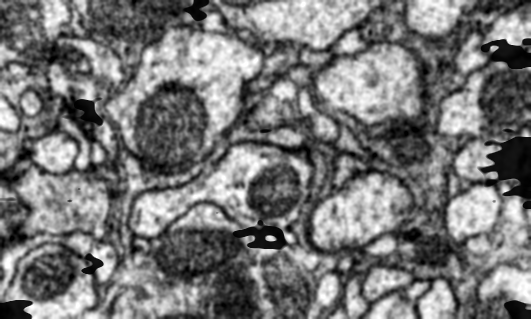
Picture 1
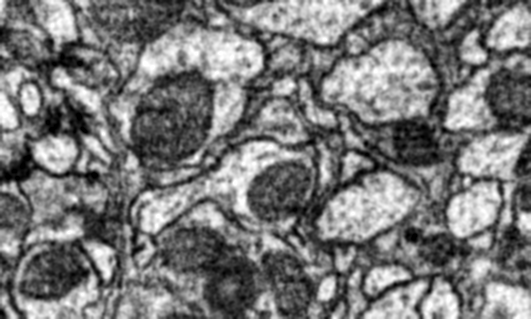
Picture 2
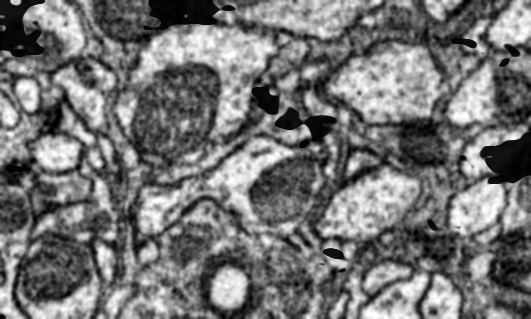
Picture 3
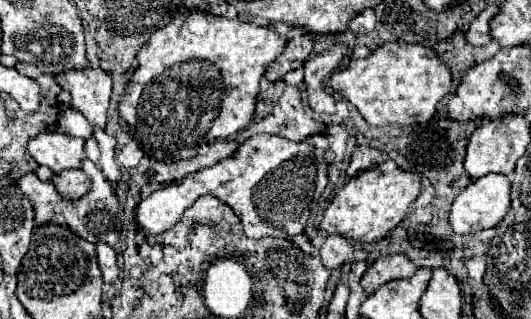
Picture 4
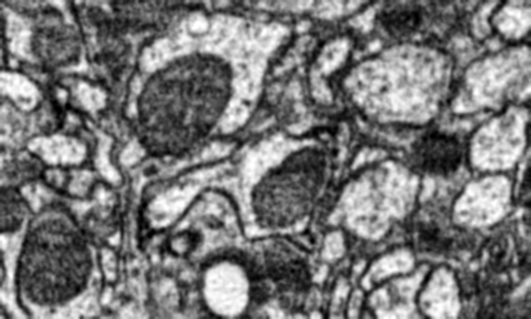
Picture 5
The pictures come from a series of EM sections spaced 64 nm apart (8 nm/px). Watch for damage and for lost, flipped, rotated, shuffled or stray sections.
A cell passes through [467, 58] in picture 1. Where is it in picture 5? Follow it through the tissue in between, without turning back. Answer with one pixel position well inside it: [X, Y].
[480, 26]

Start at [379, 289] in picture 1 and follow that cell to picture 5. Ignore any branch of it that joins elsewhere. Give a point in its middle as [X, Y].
[400, 261]

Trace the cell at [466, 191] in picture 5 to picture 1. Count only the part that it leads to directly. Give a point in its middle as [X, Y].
[473, 213]

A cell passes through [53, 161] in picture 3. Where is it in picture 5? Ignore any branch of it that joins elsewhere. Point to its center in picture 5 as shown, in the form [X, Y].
[56, 149]

